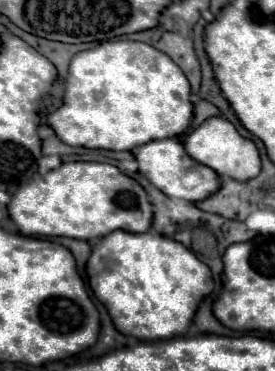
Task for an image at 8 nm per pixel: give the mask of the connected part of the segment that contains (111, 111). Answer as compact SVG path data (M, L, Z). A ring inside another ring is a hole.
M120 39L72 57L62 105L48 115L48 125L72 147L132 151L148 141L184 133L190 119L190 83L182 69L148 43Z

